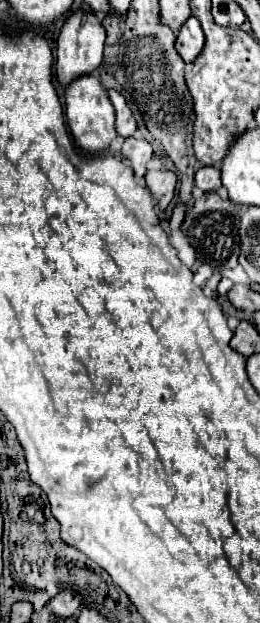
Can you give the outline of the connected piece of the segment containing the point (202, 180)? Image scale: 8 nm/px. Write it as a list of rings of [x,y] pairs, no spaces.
[[[203,166],[195,174],[195,186],[203,192],[213,192],[221,188],[221,170],[215,166]]]

